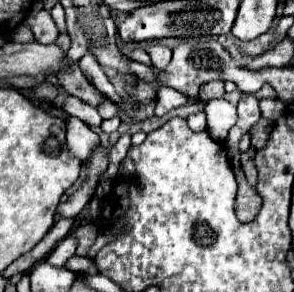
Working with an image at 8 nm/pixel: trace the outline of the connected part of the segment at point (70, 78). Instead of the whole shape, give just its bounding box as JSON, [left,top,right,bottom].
[57,64,107,108]

